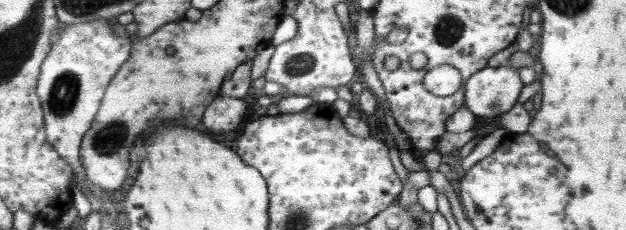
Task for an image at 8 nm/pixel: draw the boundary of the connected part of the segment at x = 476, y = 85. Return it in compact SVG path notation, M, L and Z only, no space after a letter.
M510 65L484 67L464 84L466 108L484 120L510 111L522 91L522 81Z

